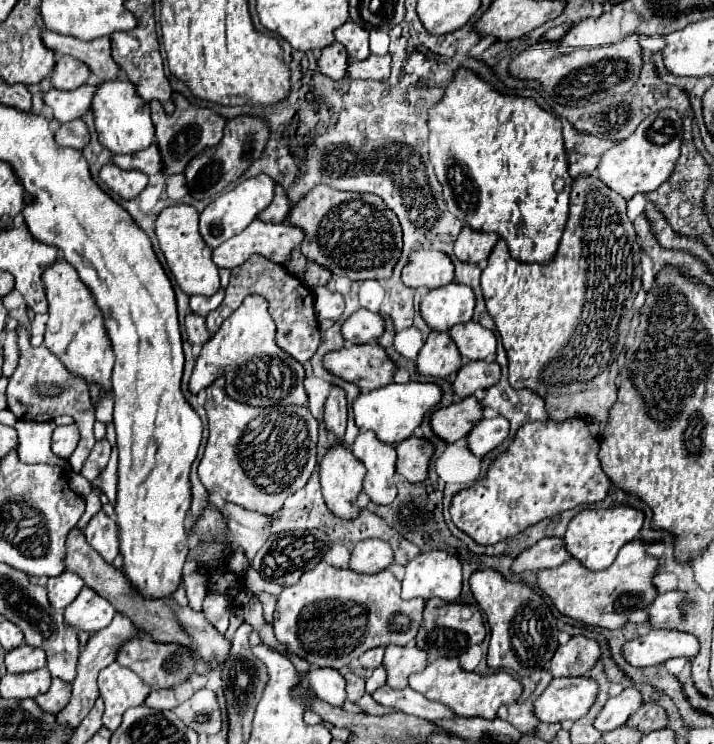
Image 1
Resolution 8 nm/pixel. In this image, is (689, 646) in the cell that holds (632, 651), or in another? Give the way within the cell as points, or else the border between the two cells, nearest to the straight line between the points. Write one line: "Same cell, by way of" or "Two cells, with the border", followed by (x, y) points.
Same cell, by way of (661, 645)

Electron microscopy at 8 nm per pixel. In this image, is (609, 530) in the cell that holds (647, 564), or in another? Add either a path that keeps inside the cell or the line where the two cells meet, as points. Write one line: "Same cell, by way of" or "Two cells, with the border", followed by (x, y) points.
Two cells, with the border (572, 558), (581, 561), (591, 571), (602, 571), (603, 569), (608, 569), (613, 564), (613, 561), (616, 561), (617, 555), (626, 544), (640, 537)

